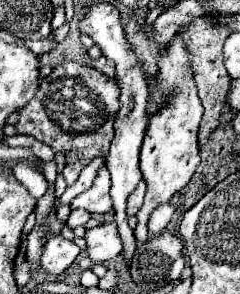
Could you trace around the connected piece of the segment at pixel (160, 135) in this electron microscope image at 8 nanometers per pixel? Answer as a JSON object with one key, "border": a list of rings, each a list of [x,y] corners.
{"border":[[[181,32],[161,52],[161,58],[157,58],[157,68],[159,70],[153,76],[153,80],[157,90],[165,94],[165,102],[151,116],[147,132],[145,132],[143,148],[141,148],[141,174],[143,174],[143,180],[147,182],[147,194],[145,194],[145,202],[141,210],[137,212],[139,224],[134,229],[134,235],[138,243],[149,240],[147,227],[149,214],[157,206],[169,202],[175,192],[185,188],[201,162],[197,130],[203,116],[203,106],[197,96],[197,84],[195,84],[191,62],[189,62],[189,50],[187,50],[187,44],[183,42]]]}

